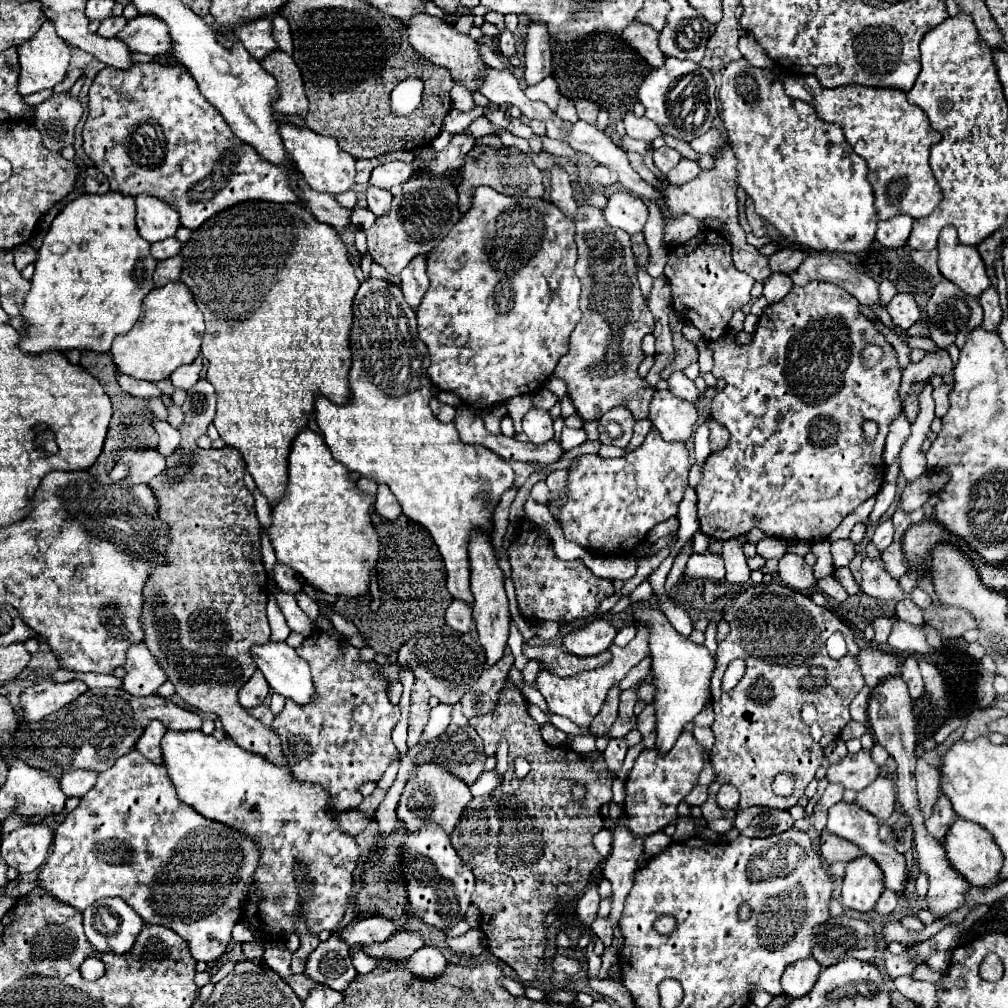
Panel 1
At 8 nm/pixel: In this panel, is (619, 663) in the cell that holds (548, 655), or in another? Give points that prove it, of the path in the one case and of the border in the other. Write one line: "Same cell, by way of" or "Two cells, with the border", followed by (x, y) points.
Two cells, with the border (546, 670), (562, 678), (593, 670), (604, 666), (604, 664), (610, 661), (611, 652), (609, 649)

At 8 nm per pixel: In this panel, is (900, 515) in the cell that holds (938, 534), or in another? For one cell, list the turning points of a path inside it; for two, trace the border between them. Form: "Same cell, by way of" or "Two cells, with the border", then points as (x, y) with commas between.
Two cells, with the border (902, 540), (904, 534), (908, 531), (908, 528), (910, 528), (910, 526), (913, 523)

